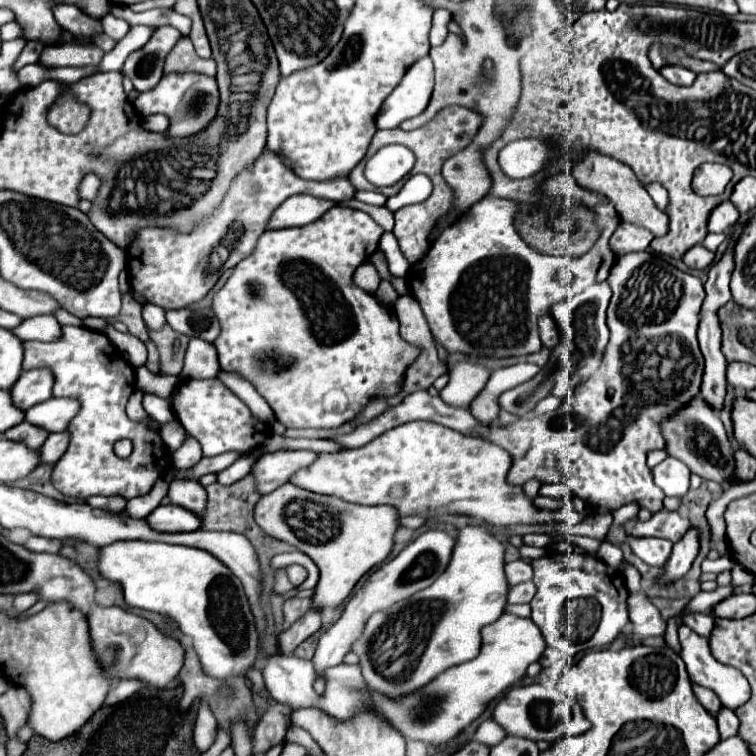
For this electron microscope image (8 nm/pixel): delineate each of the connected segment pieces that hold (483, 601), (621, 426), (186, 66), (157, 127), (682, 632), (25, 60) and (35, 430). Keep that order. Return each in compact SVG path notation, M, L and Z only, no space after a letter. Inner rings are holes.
M466 526L456 536L454 556L450 558L444 574L426 590L402 600L386 612L376 612L364 628L362 638L354 644L354 652L360 656L362 676L368 686L378 690L380 694L404 698L420 686L426 686L436 678L436 674L448 670L454 664L462 664L472 660L480 652L480 630L482 626L500 618L506 608L506 594L510 586L504 574L504 544L490 534L490 530L482 526Z
M630 252L618 256L608 278L612 286L612 300L606 320L610 328L610 342L604 350L600 368L574 388L570 398L574 430L564 430L564 434L562 430L554 430L552 436L556 438L542 440L538 438L542 432L534 430L534 420L520 418L516 424L506 428L484 426L470 414L468 408L448 406L439 395L432 396L426 390L420 390L406 396L402 404L386 410L376 420L358 426L346 436L334 436L332 440L344 444L346 448L356 448L372 442L376 436L396 428L398 424L406 424L408 420L430 420L462 434L488 438L490 442L502 446L510 456L514 456L514 464L508 474L510 484L522 486L530 478L538 478L540 482L560 480L572 492L576 492L578 498L594 508L616 510L624 504L638 502L650 512L662 510L664 492L652 482L652 472L646 466L646 454L650 450L666 450L666 440L660 432L662 418L678 414L678 410L682 410L682 406L686 406L686 402L690 402L690 398L700 392L704 370L704 358L696 340L698 314L704 302L704 286L700 278L686 274L672 264L668 264L666 270L666 264L668 262L650 252ZM666 272L668 302L662 304L656 302L654 296L660 292L658 284ZM632 310L638 316L636 320L632 320ZM662 324L668 324L668 332L658 332ZM666 336L668 360L652 362L650 354L654 352L658 338ZM648 366L654 368L650 370L654 376L644 374Z
M189 37L180 38L164 62L164 74L170 72L200 72L206 76L216 76L216 62L212 58L198 58Z
M162 114L150 115L144 120L144 126L152 132L164 132L169 126L169 120Z
M680 624L678 626L678 636L680 636L680 658L684 660L686 664L686 670L690 674L690 680L702 688L708 688L712 690L724 708L730 708L730 710L736 710L738 706L746 704L750 700L750 684L748 680L732 666L726 666L726 664L720 664L714 660L714 656L710 654L710 648L708 648L708 638L702 638L700 634L694 634L694 630L690 630L686 624Z
M30 40L30 42L26 42L22 54L18 56L18 60L16 60L16 64L14 64L14 70L20 70L20 68L26 66L26 64L36 64L38 58L40 58L42 48L44 48L44 44L38 42L38 40Z
M20 422L18 426L14 426L14 428L10 428L8 432L4 432L4 436L6 436L8 440L24 442L26 446L30 446L30 448L34 448L34 450L38 450L38 448L44 444L44 440L48 438L48 434L50 434L50 432L42 432L40 426L34 426L34 424L30 424L30 422Z

